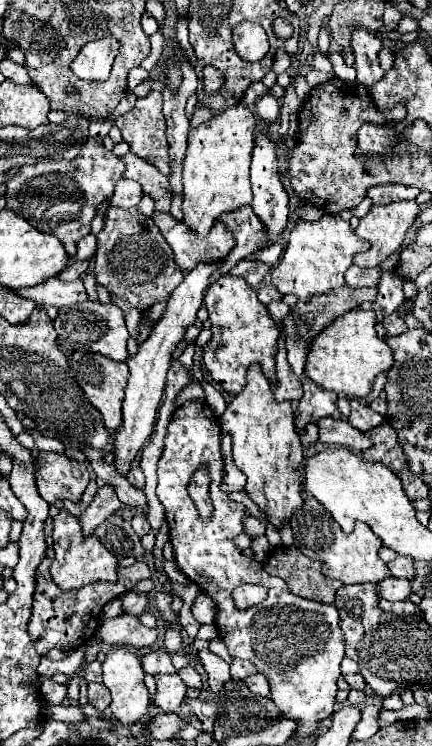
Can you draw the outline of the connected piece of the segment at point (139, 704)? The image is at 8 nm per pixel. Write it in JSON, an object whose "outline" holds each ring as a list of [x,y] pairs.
{"outline":[[[115,646],[107,652],[107,658],[103,662],[103,684],[111,690],[111,706],[109,706],[111,716],[123,726],[131,726],[143,720],[145,714],[149,712],[151,700],[143,678],[145,678],[145,672],[141,668],[139,658],[133,652],[129,652],[125,646]]]}

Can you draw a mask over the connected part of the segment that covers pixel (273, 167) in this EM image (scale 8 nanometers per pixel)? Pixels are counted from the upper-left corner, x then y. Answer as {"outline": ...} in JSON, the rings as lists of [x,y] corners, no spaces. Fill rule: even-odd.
{"outline":[[[263,128],[261,134],[257,136],[257,146],[253,150],[253,162],[251,162],[251,186],[253,186],[251,208],[265,226],[263,248],[273,246],[277,242],[281,232],[287,228],[287,214],[289,214],[289,196],[277,174],[277,154],[275,152],[277,152],[277,146],[273,140],[269,140],[267,128]]]}

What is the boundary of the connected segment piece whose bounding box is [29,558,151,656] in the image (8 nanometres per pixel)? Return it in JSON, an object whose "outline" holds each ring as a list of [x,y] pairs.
{"outline":[[[43,558],[43,562],[37,568],[35,602],[33,602],[31,622],[29,622],[29,636],[41,656],[45,656],[53,648],[71,652],[71,650],[87,644],[95,636],[95,630],[99,628],[103,606],[109,600],[119,598],[121,594],[129,592],[139,580],[151,578],[149,566],[141,560],[137,560],[133,566],[119,570],[119,580],[115,584],[97,582],[97,584],[91,584],[91,586],[85,586],[79,590],[59,590],[59,586],[55,586],[55,582],[51,582],[49,566],[51,566],[51,558]]]}

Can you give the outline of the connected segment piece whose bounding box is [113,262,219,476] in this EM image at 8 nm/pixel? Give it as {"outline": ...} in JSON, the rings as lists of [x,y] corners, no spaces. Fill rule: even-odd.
{"outline":[[[201,262],[195,270],[191,270],[185,280],[173,290],[171,298],[167,300],[167,312],[163,318],[155,324],[153,334],[139,346],[139,352],[131,358],[127,358],[129,366],[129,384],[125,390],[127,400],[123,402],[123,424],[121,428],[113,434],[113,456],[115,456],[115,470],[119,474],[127,474],[131,470],[131,462],[137,456],[137,452],[143,448],[145,440],[153,434],[159,402],[163,396],[163,386],[165,386],[165,374],[169,370],[171,354],[175,352],[175,346],[183,340],[185,328],[195,322],[195,314],[203,302],[203,292],[209,286],[209,276],[219,268],[219,264],[207,264]]]}

